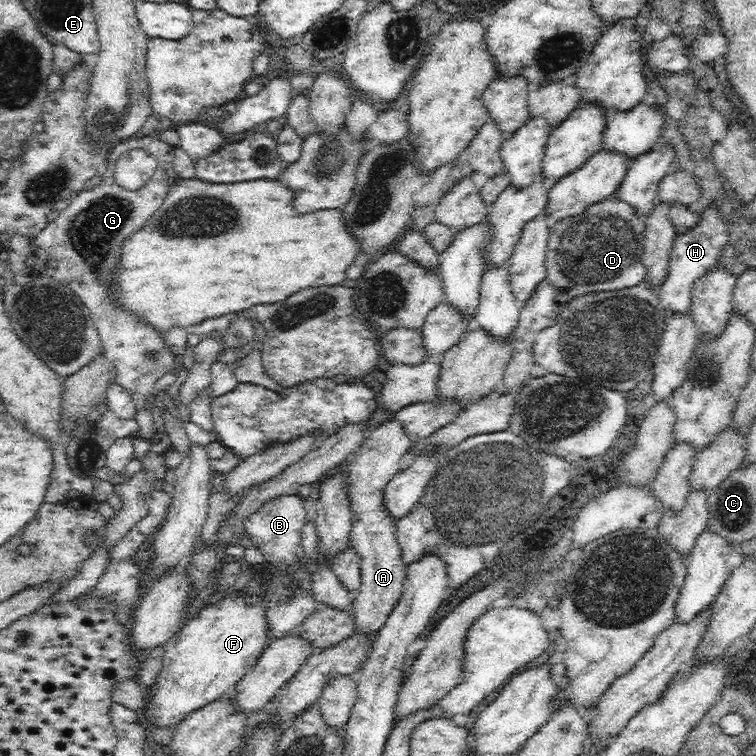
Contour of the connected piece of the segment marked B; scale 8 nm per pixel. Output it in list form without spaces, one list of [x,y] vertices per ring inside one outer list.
[[[284,495],[264,502],[258,512],[242,520],[246,536],[261,552],[264,564],[272,564],[275,570],[284,575],[291,575],[304,562],[301,530],[306,524],[306,511],[299,495]]]

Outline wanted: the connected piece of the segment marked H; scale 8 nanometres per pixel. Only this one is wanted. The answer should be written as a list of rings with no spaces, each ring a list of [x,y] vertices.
[[[712,205],[700,215],[698,224],[694,228],[682,235],[677,235],[674,240],[672,251],[670,252],[669,268],[666,280],[662,283],[658,291],[660,302],[666,311],[670,313],[682,313],[684,315],[691,312],[691,292],[694,282],[710,272],[710,268],[717,266],[718,257],[725,252],[727,244],[730,242],[726,223],[720,216],[720,211]]]

